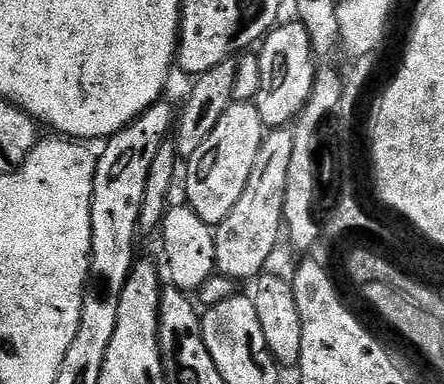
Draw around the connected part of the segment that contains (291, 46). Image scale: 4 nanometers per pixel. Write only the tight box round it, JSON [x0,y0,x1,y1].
[253,20,317,128]

